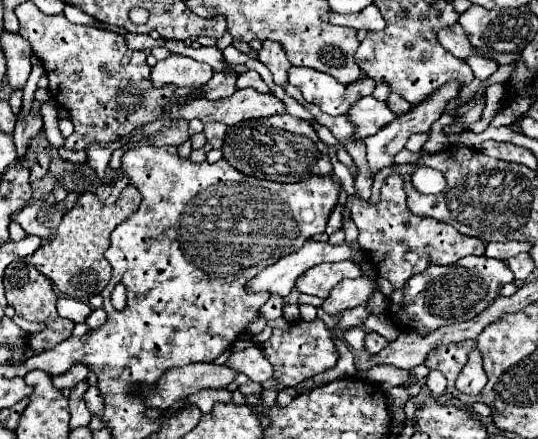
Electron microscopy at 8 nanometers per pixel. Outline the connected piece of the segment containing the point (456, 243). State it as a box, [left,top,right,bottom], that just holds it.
[333,160,485,288]

